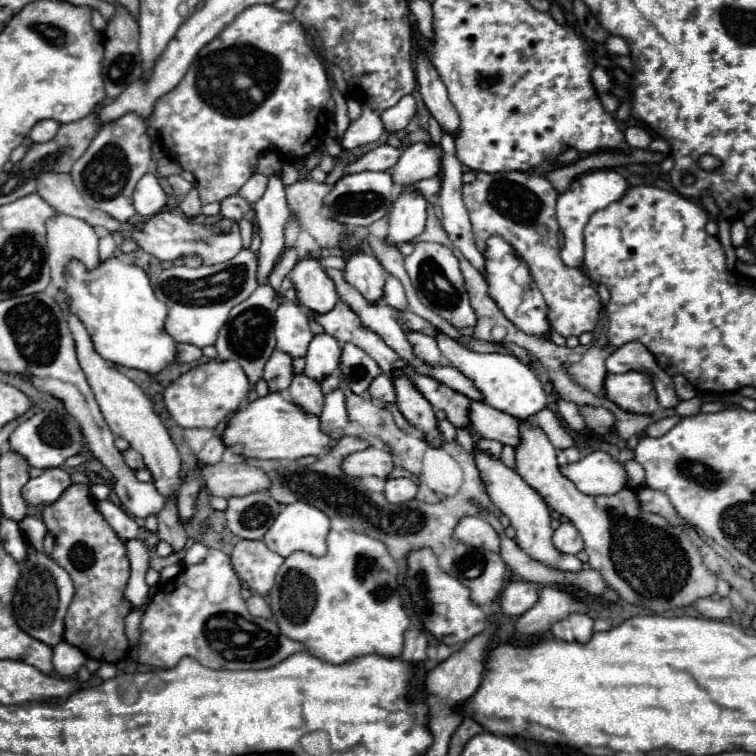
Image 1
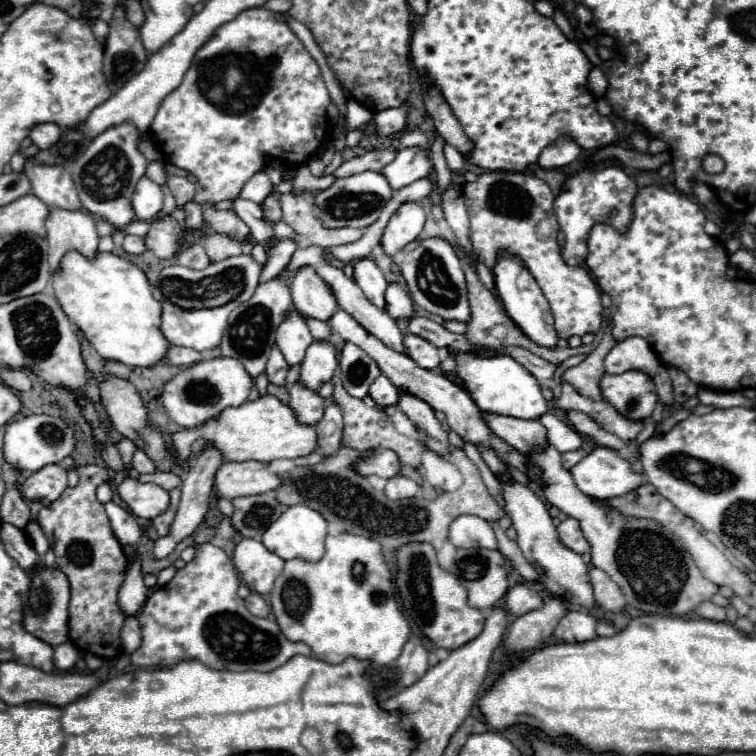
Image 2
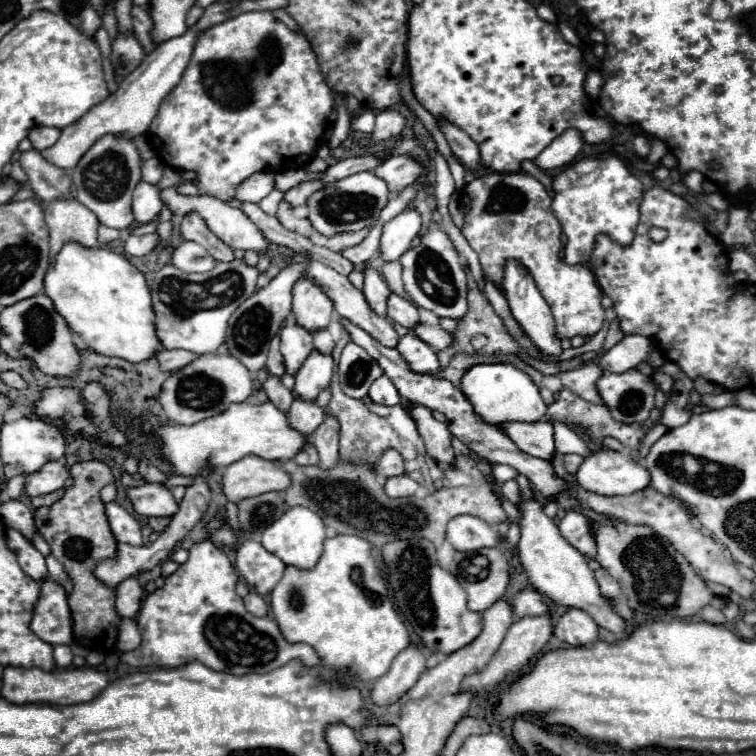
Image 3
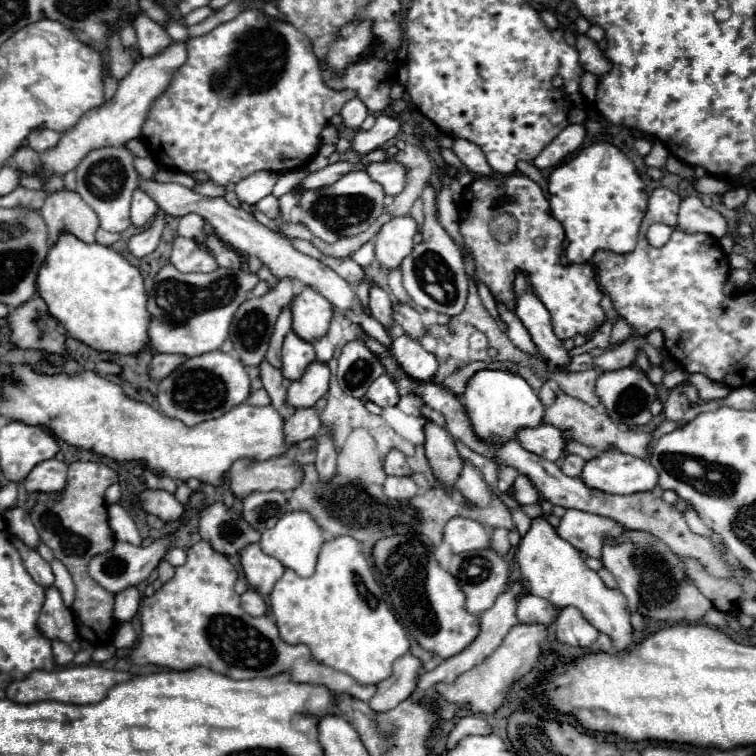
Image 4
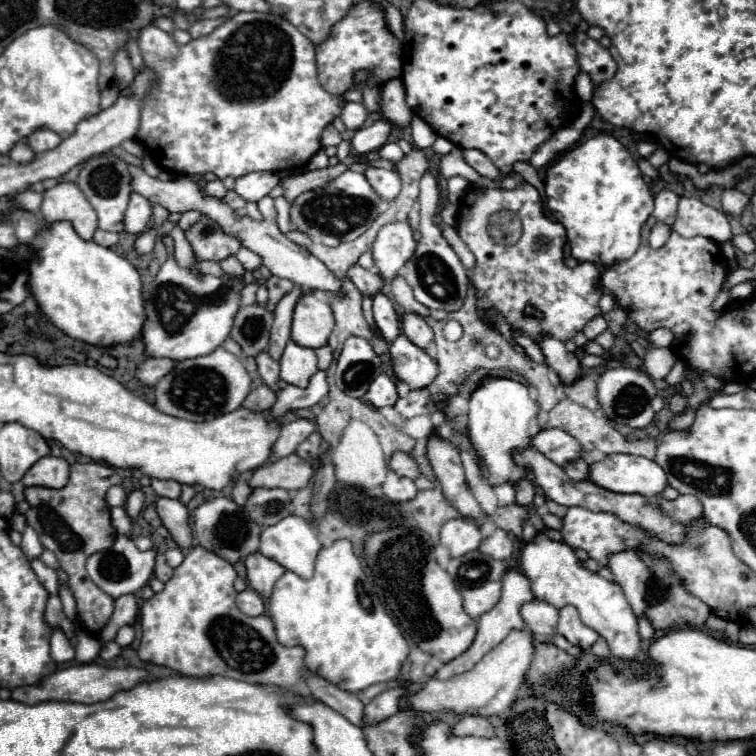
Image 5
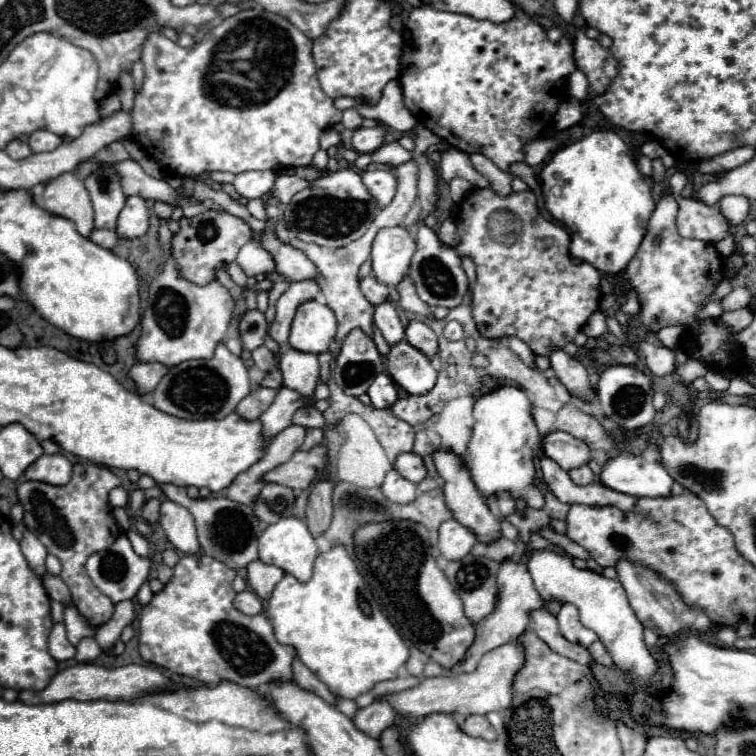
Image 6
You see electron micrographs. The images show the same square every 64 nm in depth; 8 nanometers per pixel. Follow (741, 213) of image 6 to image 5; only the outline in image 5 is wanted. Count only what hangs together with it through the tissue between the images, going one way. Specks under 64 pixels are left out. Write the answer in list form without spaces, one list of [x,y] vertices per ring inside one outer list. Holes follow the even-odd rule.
[[[724,190],[722,194],[722,208],[728,214],[740,214],[748,202],[750,198],[740,190]]]

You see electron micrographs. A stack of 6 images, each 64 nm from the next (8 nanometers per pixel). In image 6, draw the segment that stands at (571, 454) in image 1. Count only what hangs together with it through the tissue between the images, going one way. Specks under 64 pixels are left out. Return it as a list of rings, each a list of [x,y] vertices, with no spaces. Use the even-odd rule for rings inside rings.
[[[586,464],[580,466],[580,468],[572,468],[568,474],[576,484],[592,484],[594,482],[594,474]]]

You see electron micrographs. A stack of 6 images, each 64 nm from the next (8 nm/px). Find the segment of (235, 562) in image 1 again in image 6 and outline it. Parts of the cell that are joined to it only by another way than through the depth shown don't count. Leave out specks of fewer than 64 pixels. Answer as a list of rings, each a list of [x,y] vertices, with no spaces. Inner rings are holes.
[[[254,560],[252,564],[248,564],[248,584],[264,600],[270,598],[274,586],[280,582],[282,576],[284,576],[284,570],[272,564],[264,564],[262,560]]]

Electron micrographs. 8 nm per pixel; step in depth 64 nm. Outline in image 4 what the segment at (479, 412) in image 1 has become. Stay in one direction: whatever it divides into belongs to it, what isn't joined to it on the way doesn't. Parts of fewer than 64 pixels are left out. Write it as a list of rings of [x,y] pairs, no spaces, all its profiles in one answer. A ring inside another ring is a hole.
[[[540,424],[536,428],[520,428],[516,432],[520,446],[532,454],[538,454],[546,460],[560,460],[564,456],[564,438],[556,426]]]

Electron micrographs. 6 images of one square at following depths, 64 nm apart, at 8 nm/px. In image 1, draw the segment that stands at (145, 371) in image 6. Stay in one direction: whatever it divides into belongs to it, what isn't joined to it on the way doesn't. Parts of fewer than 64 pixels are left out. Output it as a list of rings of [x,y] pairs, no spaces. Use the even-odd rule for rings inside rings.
[[[178,344],[178,358],[176,362],[196,362],[202,358],[202,350],[192,344]]]

